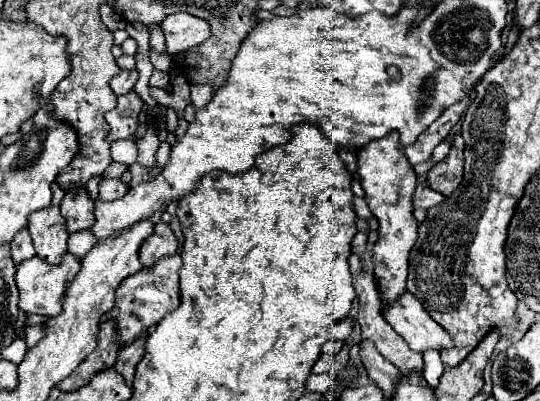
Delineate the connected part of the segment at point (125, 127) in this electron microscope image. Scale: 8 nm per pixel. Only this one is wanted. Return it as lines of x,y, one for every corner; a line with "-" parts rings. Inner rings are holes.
135,91
127,93
125,97
117,99
117,107
105,113
105,121
109,125
109,137
107,141
119,141
129,139
137,129
137,115
143,109
143,99
137,97

